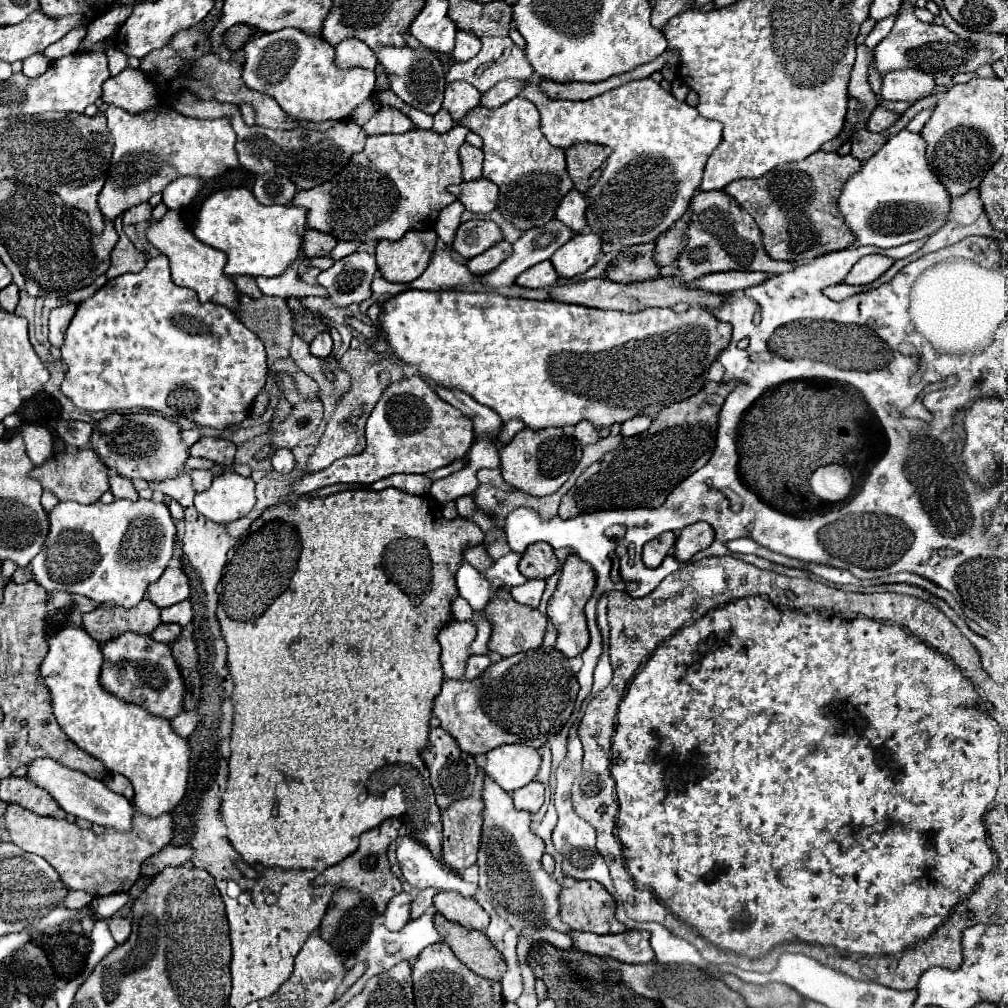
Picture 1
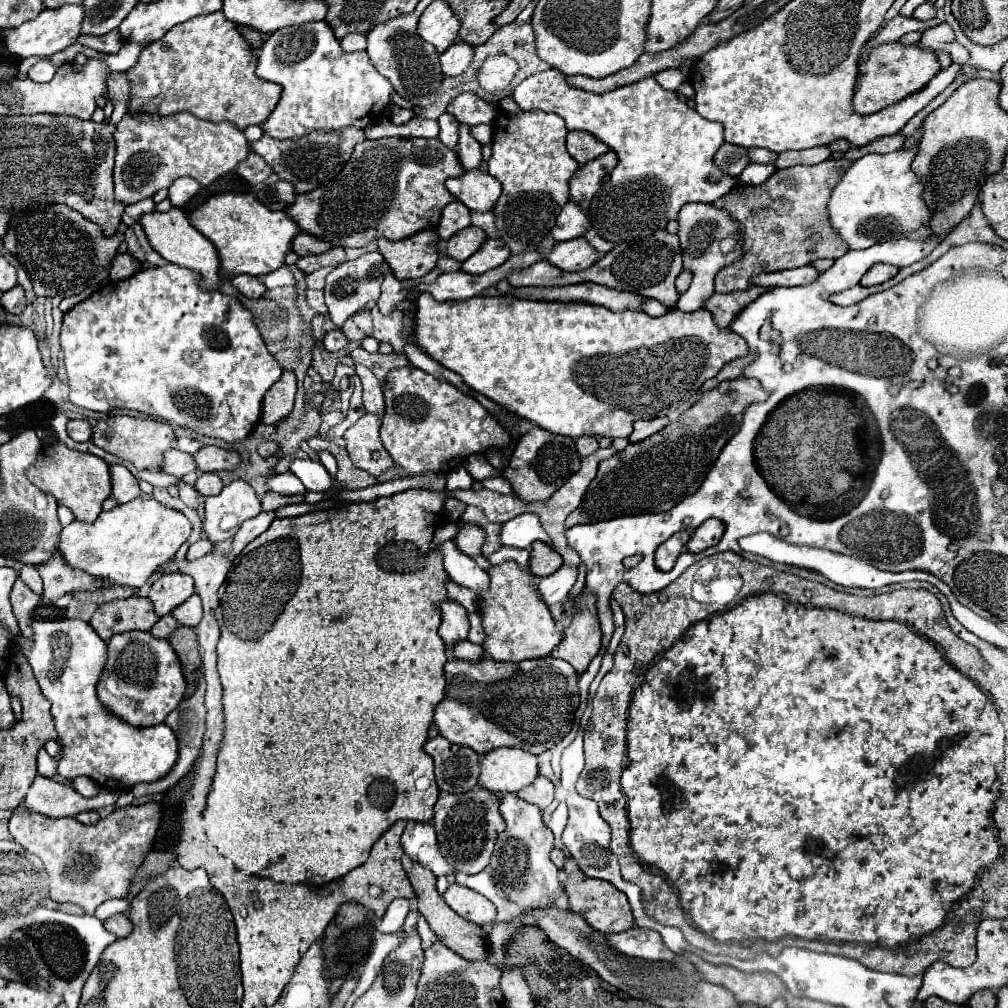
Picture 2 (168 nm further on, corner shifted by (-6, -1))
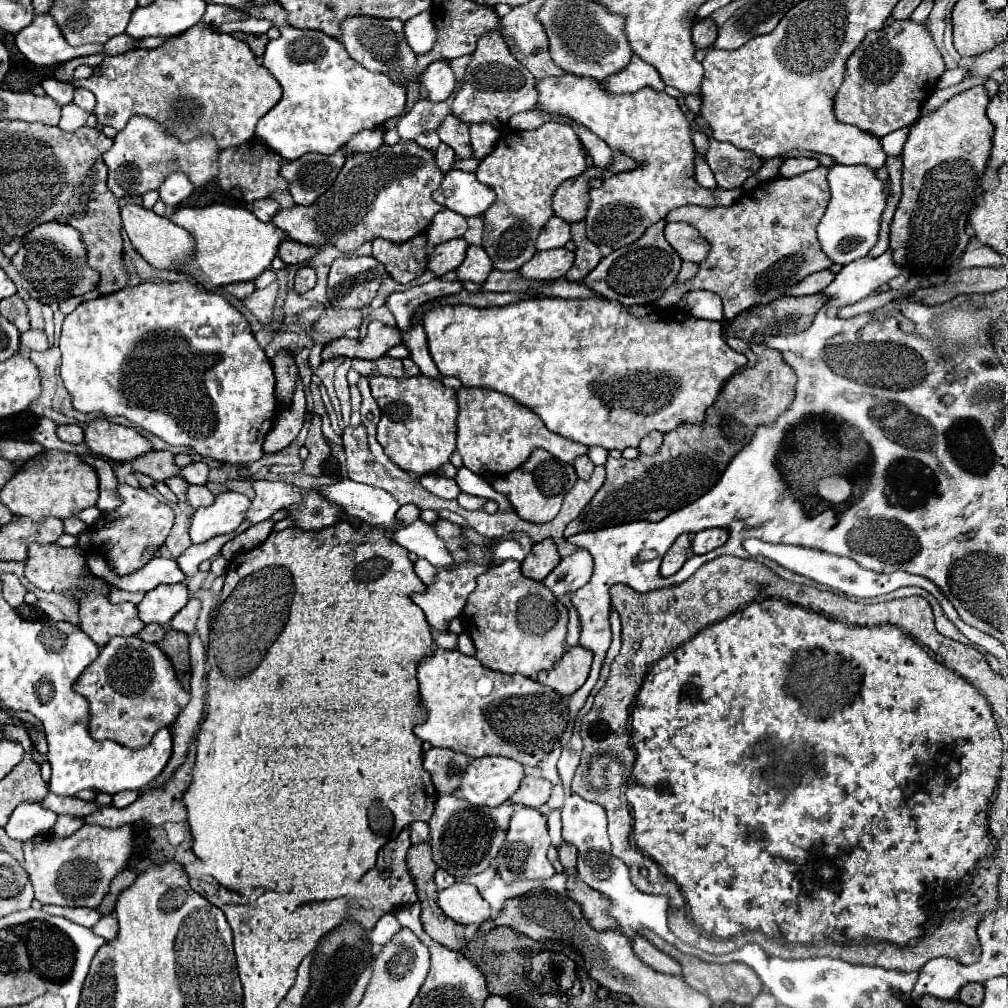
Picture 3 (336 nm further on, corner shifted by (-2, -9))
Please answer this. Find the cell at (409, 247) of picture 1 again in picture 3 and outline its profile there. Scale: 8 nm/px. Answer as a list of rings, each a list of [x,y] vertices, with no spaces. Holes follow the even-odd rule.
[[[417,235],[409,239],[407,243],[389,243],[385,239],[373,241],[373,257],[385,265],[387,273],[399,281],[399,283],[411,283],[415,277],[419,277],[425,271],[427,261],[427,237]],[[411,263],[415,269],[411,269]]]

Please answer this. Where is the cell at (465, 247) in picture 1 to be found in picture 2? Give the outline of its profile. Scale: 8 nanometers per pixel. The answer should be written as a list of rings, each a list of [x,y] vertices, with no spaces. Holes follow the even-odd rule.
[[[465,227],[461,231],[457,231],[449,241],[447,241],[447,255],[457,259],[457,261],[465,261],[469,259],[475,251],[479,251],[479,247],[487,241],[485,231],[477,229],[477,227]]]

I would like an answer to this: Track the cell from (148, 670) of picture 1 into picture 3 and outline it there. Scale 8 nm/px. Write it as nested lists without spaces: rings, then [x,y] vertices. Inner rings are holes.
[[[137,635],[133,637],[113,637],[105,647],[101,647],[99,657],[81,673],[79,681],[73,685],[73,689],[83,695],[89,701],[89,733],[95,741],[111,739],[115,743],[121,743],[129,749],[141,749],[147,747],[153,735],[173,725],[181,709],[189,703],[189,691],[183,689],[183,685],[177,681],[175,669],[171,661],[161,653],[161,649],[153,643],[141,641]]]

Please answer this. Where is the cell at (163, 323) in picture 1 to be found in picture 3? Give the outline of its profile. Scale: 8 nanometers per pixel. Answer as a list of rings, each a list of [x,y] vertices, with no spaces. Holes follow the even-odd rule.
[[[179,281],[179,283],[139,283],[135,287],[125,287],[121,291],[111,293],[111,295],[97,297],[95,301],[81,303],[73,313],[69,313],[65,317],[65,321],[63,321],[59,349],[63,353],[61,379],[63,379],[69,395],[73,397],[73,407],[77,411],[81,411],[81,413],[101,413],[101,415],[107,415],[107,417],[121,415],[121,417],[129,419],[133,425],[137,425],[137,427],[161,437],[169,445],[189,447],[195,453],[199,453],[199,455],[203,455],[207,459],[221,461],[221,463],[247,465],[247,463],[259,461],[265,455],[263,453],[263,441],[265,441],[265,435],[271,431],[271,427],[275,423],[275,417],[279,413],[279,401],[275,397],[273,365],[267,359],[265,351],[257,345],[247,319],[233,305],[229,305],[225,297],[201,291],[189,281]]]

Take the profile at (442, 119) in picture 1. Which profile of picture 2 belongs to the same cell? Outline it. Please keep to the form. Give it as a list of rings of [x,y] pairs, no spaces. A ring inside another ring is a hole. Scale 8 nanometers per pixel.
[[[443,113],[437,121],[439,121],[439,127],[441,127],[439,129],[441,143],[451,147],[451,149],[455,149],[457,147],[457,139],[459,139],[459,121],[449,113]]]

